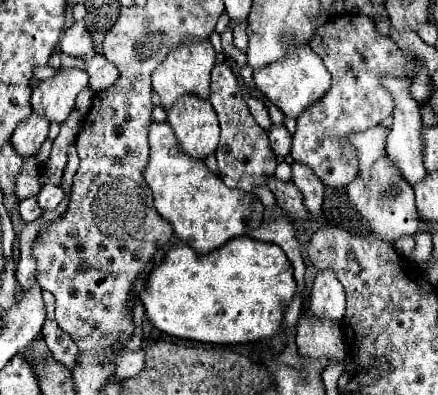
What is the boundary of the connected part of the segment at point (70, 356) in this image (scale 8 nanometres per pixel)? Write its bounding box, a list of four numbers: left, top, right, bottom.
[42,290,80,370]

